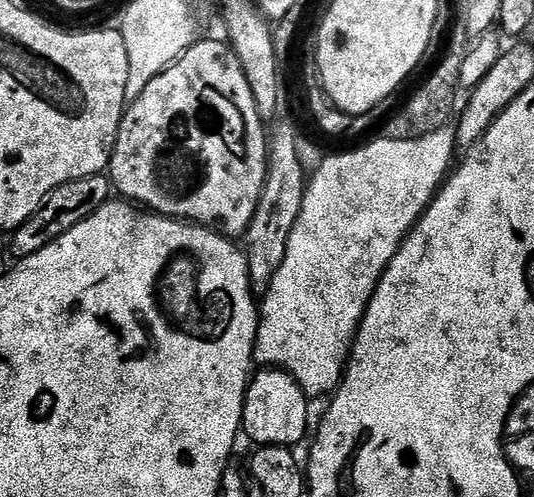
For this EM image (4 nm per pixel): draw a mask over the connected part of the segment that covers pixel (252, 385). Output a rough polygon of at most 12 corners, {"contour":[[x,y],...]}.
{"contour":[[289,373],[250,377],[242,435],[255,446],[309,436],[309,397]]}

